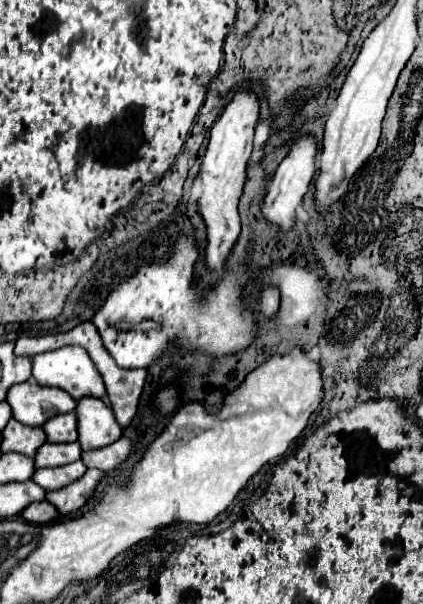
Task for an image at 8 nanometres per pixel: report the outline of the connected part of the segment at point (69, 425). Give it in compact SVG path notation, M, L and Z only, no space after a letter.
M73 412L53 416L43 424L47 434L47 442L75 442L77 440L77 424Z

